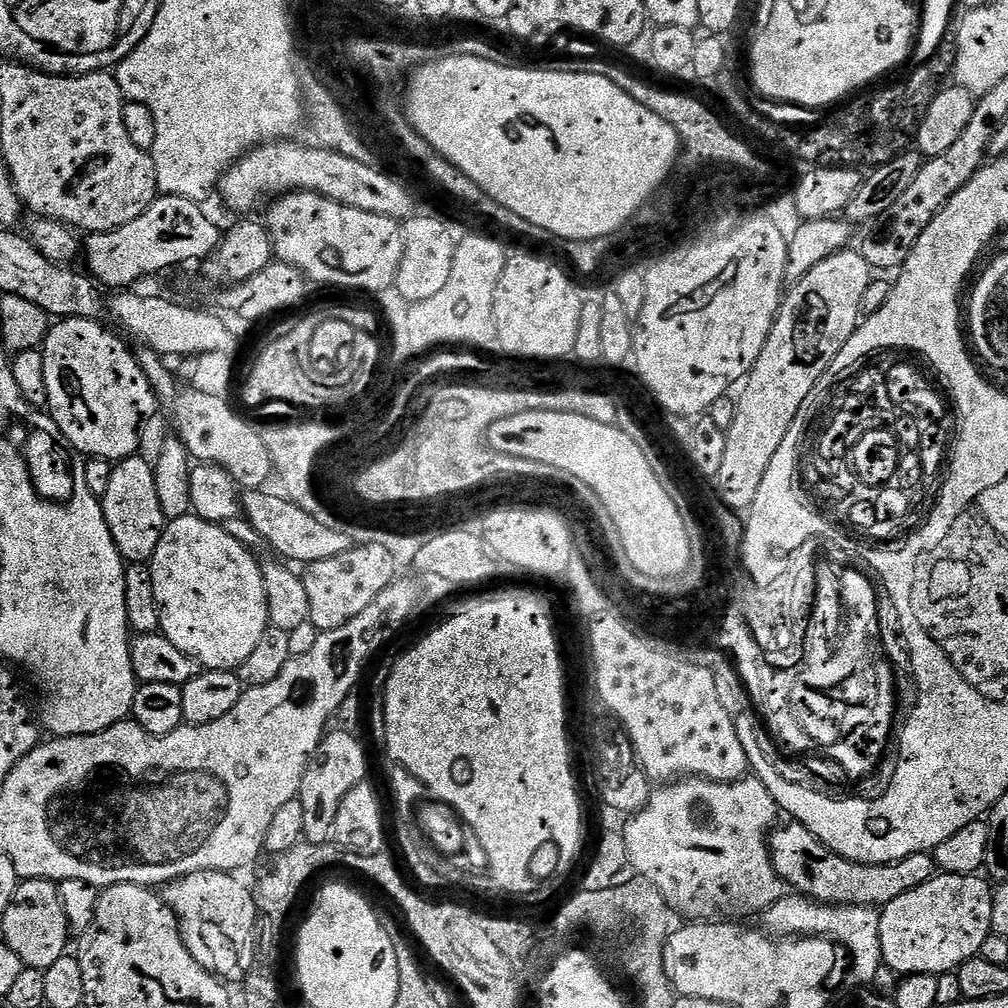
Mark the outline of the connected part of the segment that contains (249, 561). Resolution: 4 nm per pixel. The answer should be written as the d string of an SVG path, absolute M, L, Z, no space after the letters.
M189 514L187 516L177 516L169 519L164 525L164 533L158 542L158 546L154 550L150 561L152 577L154 578L154 598L160 607L160 632L170 638L170 642L174 642L174 646L178 646L178 650L182 650L182 654L190 654L200 663L201 669L207 670L236 670L239 669L242 662L246 662L246 658L250 658L254 646L258 646L262 634L266 634L269 628L268 623L268 599L266 598L266 582L264 581L264 570L261 561L256 561L256 556L239 540L236 536L228 533L227 527L219 524L212 524L209 520L203 520L200 516Z

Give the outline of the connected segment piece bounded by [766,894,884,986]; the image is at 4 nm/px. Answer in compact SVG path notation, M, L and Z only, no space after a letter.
M786 894L766 913L767 927L776 934L823 936L835 940L850 957L850 968L856 971L861 985L868 986L879 974L884 964L882 938L880 937L880 912L865 904L833 904L821 902L799 894Z

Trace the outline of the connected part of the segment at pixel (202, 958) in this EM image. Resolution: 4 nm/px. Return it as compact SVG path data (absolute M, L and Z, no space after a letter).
M196 871L169 881L161 891L180 921L180 933L190 954L207 972L230 984L241 983L246 975L243 966L241 968L242 954L251 938L253 941L259 923L255 893L238 879L233 873Z

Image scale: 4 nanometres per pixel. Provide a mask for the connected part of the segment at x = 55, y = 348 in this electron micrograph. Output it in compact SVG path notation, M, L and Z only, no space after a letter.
M57 319L49 327L44 337L42 351L46 362L46 390L48 391L47 411L54 418L58 430L66 434L69 445L77 453L97 460L119 462L135 456L141 451L140 439L144 436L144 427L148 419L158 412L156 395L150 384L150 378L142 370L140 360L123 335L115 336L99 320Z

